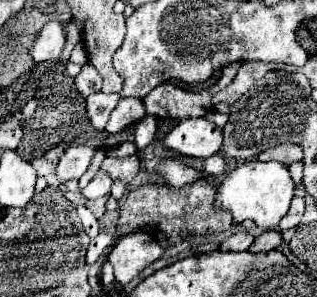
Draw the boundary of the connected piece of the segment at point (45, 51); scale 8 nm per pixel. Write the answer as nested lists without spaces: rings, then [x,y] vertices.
[[[50,21],[36,35],[30,47],[30,55],[34,61],[58,61],[64,43],[66,39],[64,39],[62,25],[56,21]]]

